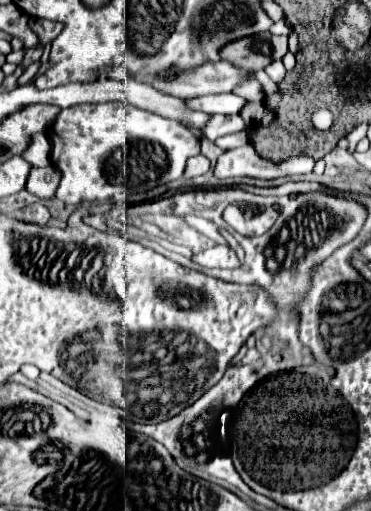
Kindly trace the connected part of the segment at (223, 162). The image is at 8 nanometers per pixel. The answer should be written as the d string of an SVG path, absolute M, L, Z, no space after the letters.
M248 142L246 146L242 148L234 148L234 150L228 150L224 152L220 158L218 158L218 164L214 168L214 176L216 178L254 178L254 180L260 180L258 184L252 184L257 187L276 187L280 184L290 181L296 181L298 174L308 174L313 171L314 160L310 156L294 156L294 158L288 158L280 164L274 164L270 160L264 160L256 154L254 146Z

